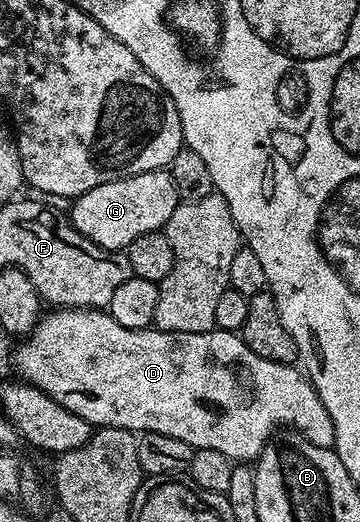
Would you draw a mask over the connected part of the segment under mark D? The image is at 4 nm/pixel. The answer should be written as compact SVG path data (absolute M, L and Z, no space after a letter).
M57 308L49 313L42 317L41 321L37 323L37 327L33 329L32 334L22 341L25 343L17 350L17 362L21 365L20 377L30 386L47 392L47 396L51 396L51 400L63 404L63 408L75 412L75 416L83 416L83 420L87 420L95 428L110 426L111 428L123 428L134 432L147 434L159 432L163 436L175 436L175 440L183 440L196 449L223 452L223 456L227 456L235 464L256 463L257 459L261 457L267 436L272 435L278 428L292 427L296 433L303 435L309 442L317 443L318 446L332 447L333 445L335 424L325 416L323 400L319 400L317 389L309 383L304 373L296 365L267 360L263 356L251 352L251 348L247 348L245 339L241 337L240 333L216 328L207 332L167 332L156 328L132 330L131 328L123 328L123 324L119 324L119 320L115 320L104 309Z

